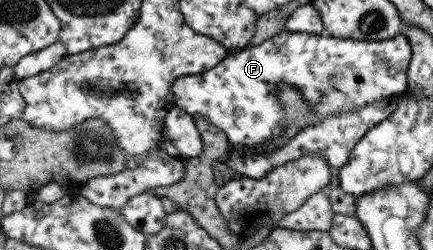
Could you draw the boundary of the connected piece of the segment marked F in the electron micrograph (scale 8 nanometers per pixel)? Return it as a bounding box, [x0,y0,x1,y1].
[171,30,412,147]

